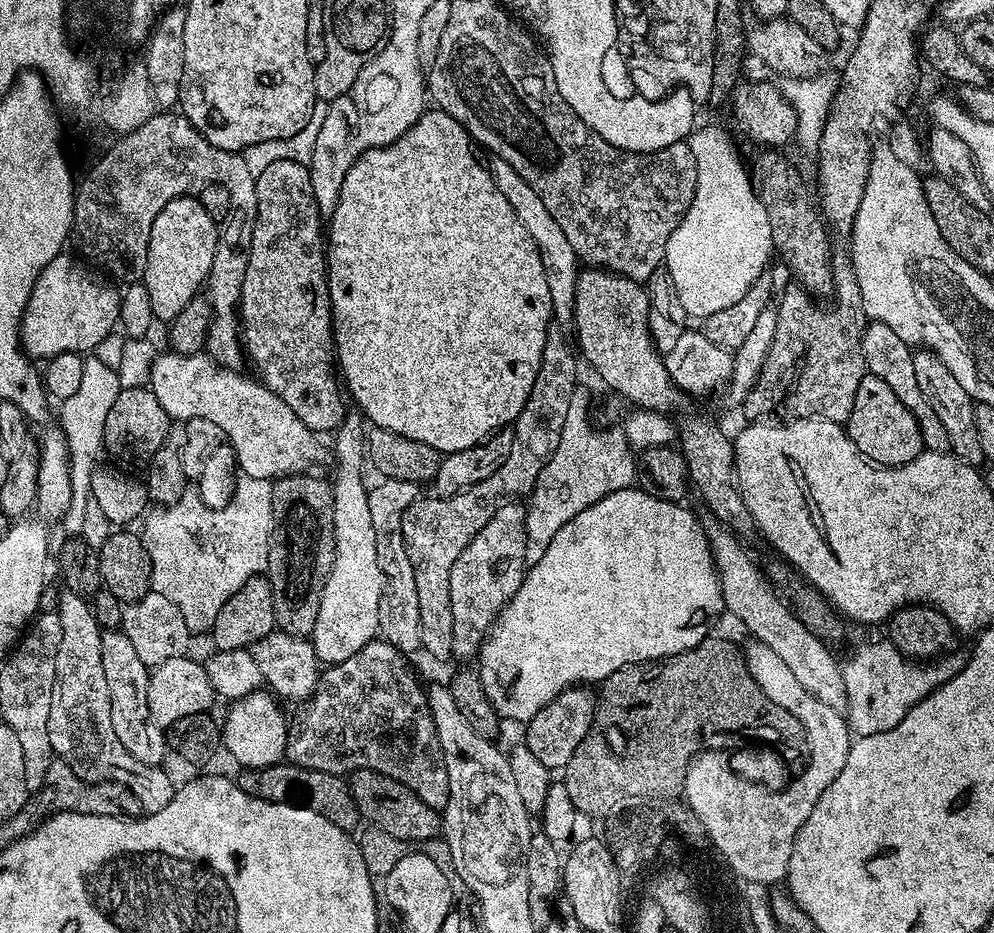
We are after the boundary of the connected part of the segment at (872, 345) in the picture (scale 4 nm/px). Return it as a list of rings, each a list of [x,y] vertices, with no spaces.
[[[874,320],[864,329],[862,354],[866,358],[868,372],[882,378],[882,382],[887,382],[890,390],[894,390],[894,394],[898,394],[902,406],[906,406],[906,410],[910,410],[910,414],[914,414],[914,418],[922,430],[922,442],[925,449],[929,452],[951,452],[950,438],[942,427],[938,414],[934,414],[934,409],[930,406],[930,402],[926,402],[926,397],[922,395],[922,389],[918,386],[914,375],[914,352],[910,345],[902,342],[902,338],[898,338],[898,334],[894,334],[894,330],[890,330],[890,326]]]

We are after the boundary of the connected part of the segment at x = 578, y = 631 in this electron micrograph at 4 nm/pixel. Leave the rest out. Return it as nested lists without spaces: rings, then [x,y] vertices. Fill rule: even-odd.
[[[633,486],[626,490],[618,490],[614,494],[606,494],[606,498],[582,510],[578,518],[570,518],[570,522],[566,522],[566,526],[562,526],[562,530],[554,534],[550,546],[546,546],[546,554],[542,554],[538,563],[531,565],[525,571],[522,586],[518,586],[514,598],[510,598],[510,602],[500,611],[487,638],[480,646],[478,671],[482,678],[482,686],[486,690],[486,698],[490,698],[494,710],[500,717],[505,721],[527,722],[534,718],[534,714],[538,714],[538,710],[542,710],[542,706],[558,698],[558,694],[562,694],[564,688],[592,686],[592,683],[595,685],[604,681],[610,674],[614,674],[614,670],[631,664],[646,664],[649,660],[663,660],[665,656],[682,654],[708,639],[713,631],[712,623],[719,618],[720,612],[725,611],[722,586],[701,517],[699,515],[696,517],[690,509],[684,507],[683,503],[675,504],[659,500],[646,494],[638,486]]]

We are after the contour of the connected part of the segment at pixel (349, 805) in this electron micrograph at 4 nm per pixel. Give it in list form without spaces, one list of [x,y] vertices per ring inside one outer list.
[[[281,762],[265,768],[245,768],[239,773],[240,789],[271,804],[292,804],[295,808],[309,808],[314,814],[322,814],[326,822],[334,822],[343,832],[351,833],[355,824],[361,823],[360,811],[350,794],[347,779],[326,774],[322,770],[310,770],[297,764]]]

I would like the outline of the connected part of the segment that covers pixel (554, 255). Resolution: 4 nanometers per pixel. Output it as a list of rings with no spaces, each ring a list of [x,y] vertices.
[[[492,156],[489,161],[486,167],[491,172],[498,190],[502,190],[502,198],[506,198],[510,206],[514,206],[514,214],[518,214],[518,222],[526,226],[526,234],[530,234],[530,238],[534,238],[538,246],[538,254],[542,258],[542,270],[546,270],[546,286],[550,289],[550,302],[555,323],[560,326],[571,325],[576,301],[576,283],[582,271],[582,263],[580,264],[579,258],[576,257],[576,248],[572,245],[567,230],[563,228],[565,225],[556,213],[546,210],[542,198],[538,198],[530,182],[526,182],[526,178],[522,178],[522,174],[518,174],[518,170],[510,166],[510,162],[497,156]]]

